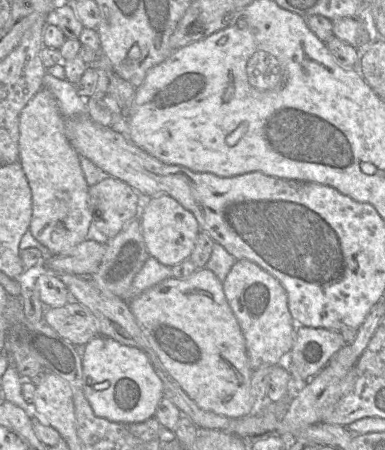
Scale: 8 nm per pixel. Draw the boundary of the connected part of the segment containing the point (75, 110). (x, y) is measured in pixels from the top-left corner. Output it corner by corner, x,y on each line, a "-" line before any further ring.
46,73
42,88
47,88
53,94
64,117
88,115
89,98
80,96
76,86
68,80
61,80

